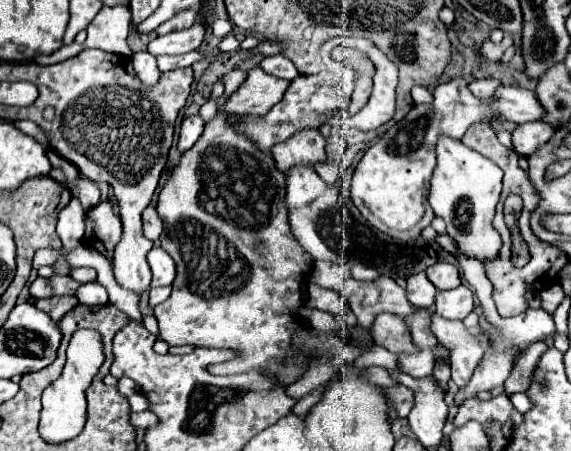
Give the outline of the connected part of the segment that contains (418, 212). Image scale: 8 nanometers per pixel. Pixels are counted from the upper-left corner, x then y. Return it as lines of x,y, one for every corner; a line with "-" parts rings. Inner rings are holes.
452,79
448,83
438,83
432,97
432,103
414,105
400,123
392,125
384,137
364,153
352,177
354,205
370,225
394,239
414,239
434,219
426,197
436,165
438,137
446,135
450,139
460,139
470,125
490,123
490,117
526,123
538,121
544,115
536,95
518,85
500,85
493,98
478,99
470,93
464,79

